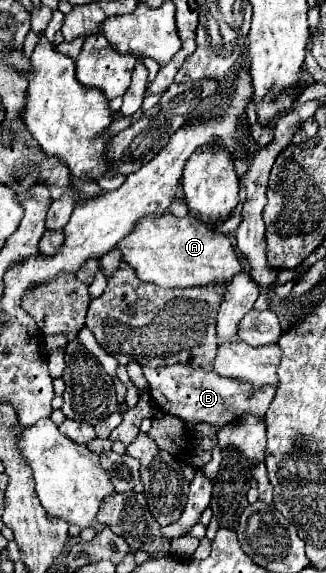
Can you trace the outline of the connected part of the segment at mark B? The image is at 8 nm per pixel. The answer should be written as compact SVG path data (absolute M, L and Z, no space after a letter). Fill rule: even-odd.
M174 364L162 368L142 366L142 374L150 386L150 394L162 412L178 416L184 422L206 422L212 428L220 430L222 426L240 420L244 414L252 414L256 418L264 418L270 402L274 400L276 386L272 388L248 388L248 384L236 384L236 380L228 380L214 370L196 368L192 364Z

